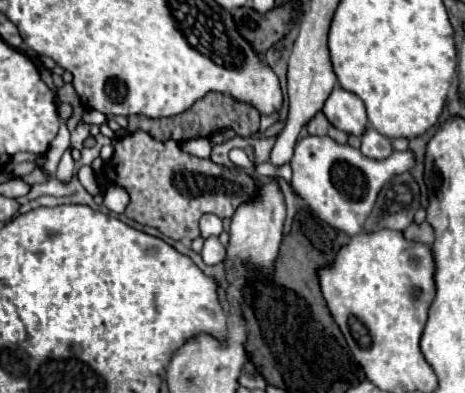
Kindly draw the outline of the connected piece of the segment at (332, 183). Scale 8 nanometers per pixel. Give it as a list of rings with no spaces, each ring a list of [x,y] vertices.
[[[306,135],[296,143],[294,157],[290,161],[292,187],[324,223],[346,231],[348,235],[356,235],[370,215],[382,185],[396,173],[412,169],[414,161],[416,157],[410,149],[394,151],[388,159],[376,161],[362,155],[360,149],[354,149],[348,143],[336,143],[332,137]]]

